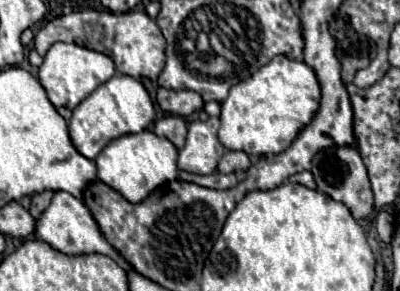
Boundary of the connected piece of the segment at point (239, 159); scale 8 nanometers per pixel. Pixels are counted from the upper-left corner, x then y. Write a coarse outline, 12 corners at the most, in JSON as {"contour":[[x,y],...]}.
{"contour":[[227,150],[219,162],[221,174],[247,170],[245,152]]}

